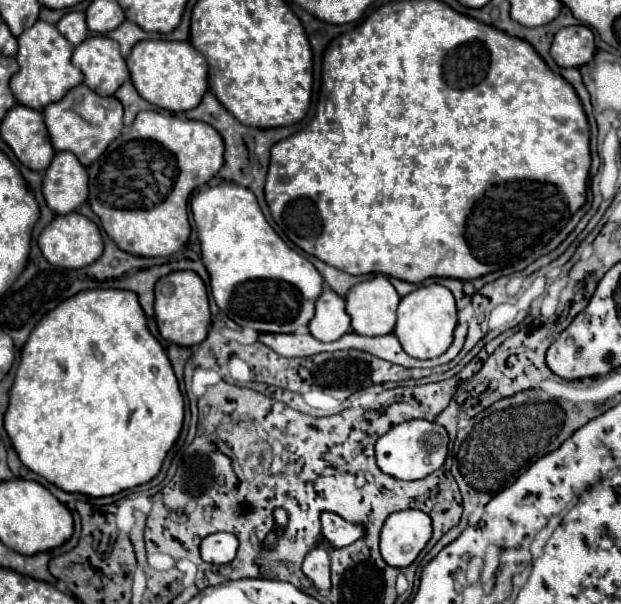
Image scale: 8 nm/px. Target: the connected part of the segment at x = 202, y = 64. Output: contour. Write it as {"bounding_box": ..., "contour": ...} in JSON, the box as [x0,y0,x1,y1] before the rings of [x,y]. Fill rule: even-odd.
{"bounding_box":[126,41,208,113],"contour":[[[140,41],[134,45],[126,63],[136,91],[160,109],[172,113],[194,109],[208,91],[208,63],[188,41]]]}

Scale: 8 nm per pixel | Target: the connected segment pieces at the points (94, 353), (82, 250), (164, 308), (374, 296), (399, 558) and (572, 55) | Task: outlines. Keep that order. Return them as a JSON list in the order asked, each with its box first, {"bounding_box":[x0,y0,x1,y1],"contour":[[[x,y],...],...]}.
[{"bounding_box":[4,289,184,497],"contour":[[[90,289],[90,291],[80,291],[76,297],[70,297],[68,301],[62,301],[36,329],[32,329],[24,349],[20,351],[20,365],[16,371],[14,385],[10,389],[10,405],[4,415],[4,427],[6,433],[20,457],[20,461],[34,473],[42,475],[48,483],[56,485],[62,491],[68,493],[82,493],[88,497],[108,497],[116,495],[124,489],[132,489],[138,485],[148,483],[160,473],[160,467],[164,463],[166,453],[172,449],[176,443],[180,429],[184,423],[184,399],[174,375],[174,369],[168,361],[166,351],[162,345],[156,341],[156,337],[148,331],[146,327],[146,317],[144,311],[138,303],[138,295],[132,291],[120,291],[120,289]]]},{"bounding_box":[38,213,104,269],"contour":[[[68,213],[68,215],[54,217],[54,221],[42,231],[38,245],[42,249],[42,255],[59,269],[86,267],[86,265],[94,263],[104,249],[102,235],[100,235],[100,229],[96,227],[96,223],[92,223],[88,217],[84,217],[80,213]]]},{"bounding_box":[154,271,210,347],"contour":[[[172,271],[156,281],[154,315],[160,335],[180,347],[192,347],[206,339],[210,329],[210,307],[202,279],[194,271]]]},{"bounding_box":[346,275,400,335],"contour":[[[376,275],[354,285],[346,295],[346,313],[360,335],[388,335],[396,325],[400,295],[386,275]]]},{"bounding_box":[380,509,432,567],"contour":[[[406,509],[392,513],[380,533],[380,553],[390,567],[408,567],[426,547],[432,535],[432,521],[424,511]]]},{"bounding_box":[552,27,594,67],"contour":[[[564,27],[554,35],[552,59],[560,67],[582,67],[594,57],[594,35],[588,27]]]}]

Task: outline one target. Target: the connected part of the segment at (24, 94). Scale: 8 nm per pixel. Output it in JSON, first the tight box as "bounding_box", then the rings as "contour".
{"bounding_box":[10,21,84,111],"contour":[[[36,21],[30,29],[26,29],[18,37],[18,55],[16,61],[20,65],[20,71],[12,77],[10,89],[20,105],[26,105],[30,109],[42,111],[44,105],[50,105],[52,101],[60,101],[68,89],[74,89],[84,81],[84,75],[78,67],[70,63],[74,45],[66,41],[66,37],[56,29],[56,25],[46,21]]]}

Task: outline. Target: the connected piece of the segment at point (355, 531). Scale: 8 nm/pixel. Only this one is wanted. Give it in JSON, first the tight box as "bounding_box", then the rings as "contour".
{"bounding_box":[332,513,366,547],"contour":[[[332,513],[332,517],[334,517],[336,527],[338,527],[336,537],[342,539],[342,543],[336,543],[336,545],[346,547],[346,545],[358,541],[360,537],[366,537],[366,529],[364,529],[364,525],[360,525],[360,523],[348,523],[348,521],[344,521],[342,517],[338,517],[338,515],[334,515],[334,513]]]}

